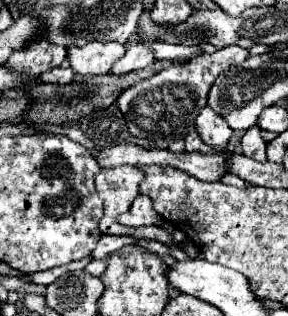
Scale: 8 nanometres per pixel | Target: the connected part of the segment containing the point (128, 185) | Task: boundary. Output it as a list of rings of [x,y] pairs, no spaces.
[[[113,167],[113,169],[103,169],[97,173],[95,179],[95,189],[99,193],[99,197],[103,199],[105,205],[105,217],[99,221],[99,229],[101,233],[109,233],[109,235],[123,235],[123,225],[119,225],[117,217],[125,211],[129,211],[133,199],[139,195],[139,183],[141,179],[145,179],[145,173],[137,167]]]

